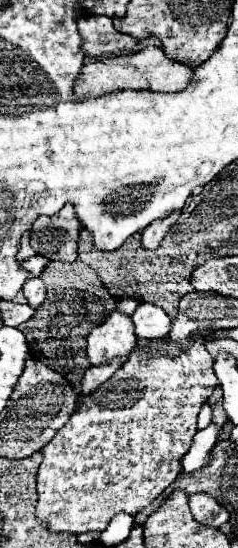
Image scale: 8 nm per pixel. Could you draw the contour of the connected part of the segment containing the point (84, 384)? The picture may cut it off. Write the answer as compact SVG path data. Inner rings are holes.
M111 361L111 365L99 365L99 367L89 367L83 375L83 381L81 381L81 393L79 393L79 401L93 393L95 389L99 389L117 369L119 365L123 365L123 361Z

